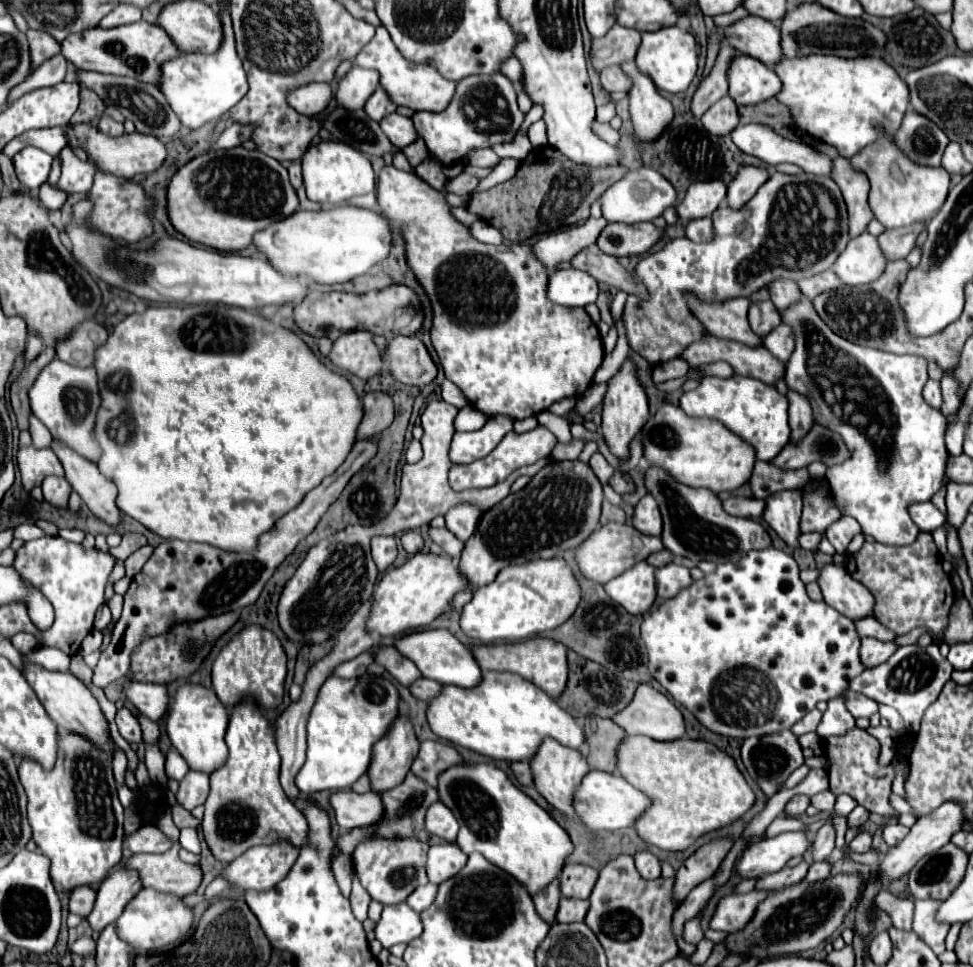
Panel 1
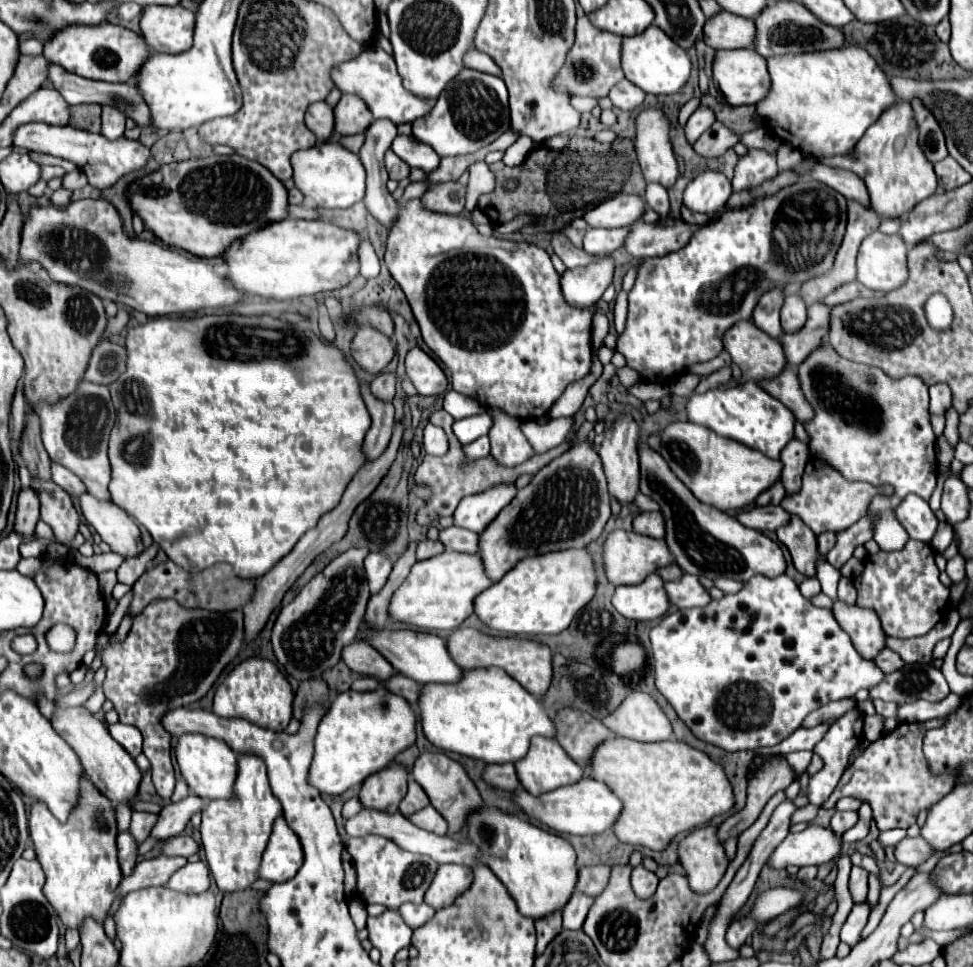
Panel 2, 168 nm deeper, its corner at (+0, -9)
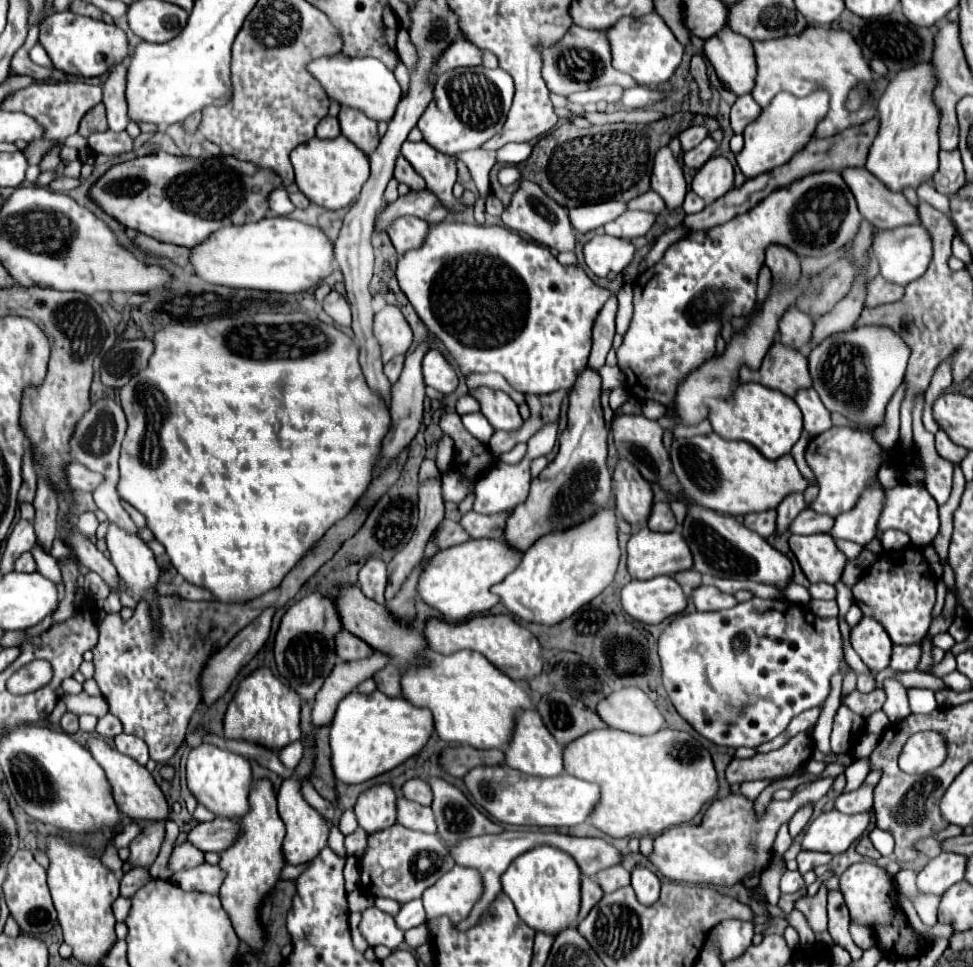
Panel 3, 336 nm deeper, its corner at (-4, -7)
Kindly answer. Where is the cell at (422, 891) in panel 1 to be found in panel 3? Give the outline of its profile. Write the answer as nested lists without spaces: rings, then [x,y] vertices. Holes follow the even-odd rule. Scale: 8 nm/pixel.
[[[415,899],[415,901],[409,901],[409,903],[401,905],[401,911],[395,915],[395,921],[397,921],[397,925],[401,925],[403,931],[423,925],[427,921],[427,913],[423,909],[423,901]]]

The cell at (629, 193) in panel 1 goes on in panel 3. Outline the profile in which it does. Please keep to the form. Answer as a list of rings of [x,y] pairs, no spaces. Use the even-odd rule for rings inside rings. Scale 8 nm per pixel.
[[[605,201],[605,203],[595,203],[595,205],[585,205],[569,211],[569,219],[573,221],[575,231],[591,231],[599,229],[609,221],[615,221],[621,213],[627,211],[627,203],[623,201]]]

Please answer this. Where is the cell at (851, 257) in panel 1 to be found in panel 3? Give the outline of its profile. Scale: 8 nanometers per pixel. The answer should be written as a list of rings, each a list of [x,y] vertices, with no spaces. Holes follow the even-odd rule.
[[[919,223],[901,225],[889,231],[877,231],[873,237],[873,253],[879,265],[879,275],[889,283],[905,287],[911,281],[919,279],[929,265],[929,257],[931,257],[929,235],[925,233],[925,229],[921,229]]]

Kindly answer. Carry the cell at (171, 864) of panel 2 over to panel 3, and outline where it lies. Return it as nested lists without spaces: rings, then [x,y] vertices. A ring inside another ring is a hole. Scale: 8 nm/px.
[[[183,843],[183,845],[177,845],[169,857],[169,871],[181,871],[181,869],[189,869],[189,867],[195,867],[195,865],[201,865],[203,863],[203,853],[199,849],[193,849],[193,845],[189,843]]]

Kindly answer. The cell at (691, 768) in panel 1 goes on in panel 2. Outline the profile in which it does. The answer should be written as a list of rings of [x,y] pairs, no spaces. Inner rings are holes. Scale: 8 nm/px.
[[[625,737],[605,739],[589,763],[589,777],[607,783],[621,799],[623,809],[613,823],[613,833],[621,843],[661,851],[681,831],[691,831],[709,823],[715,815],[733,807],[733,791],[723,767],[713,763],[703,751],[681,741],[639,743]]]

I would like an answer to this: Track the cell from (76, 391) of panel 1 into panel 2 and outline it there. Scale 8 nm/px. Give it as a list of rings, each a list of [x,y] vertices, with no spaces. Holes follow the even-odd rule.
[[[81,381],[79,389],[61,399],[55,405],[41,405],[39,407],[39,419],[41,419],[41,431],[43,431],[43,445],[51,457],[51,461],[57,461],[71,469],[87,487],[87,491],[95,499],[111,501],[111,495],[107,491],[107,485],[111,481],[111,467],[107,461],[107,445],[111,429],[117,421],[117,411],[111,403],[109,389],[103,385]]]

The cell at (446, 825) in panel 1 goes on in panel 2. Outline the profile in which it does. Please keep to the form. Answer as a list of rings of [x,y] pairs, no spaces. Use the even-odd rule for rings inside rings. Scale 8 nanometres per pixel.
[[[429,805],[429,807],[425,807],[425,809],[421,809],[421,811],[413,813],[413,815],[409,815],[407,819],[413,825],[417,825],[417,827],[421,827],[425,831],[431,831],[435,835],[445,835],[447,833],[447,821],[435,811],[433,805]]]

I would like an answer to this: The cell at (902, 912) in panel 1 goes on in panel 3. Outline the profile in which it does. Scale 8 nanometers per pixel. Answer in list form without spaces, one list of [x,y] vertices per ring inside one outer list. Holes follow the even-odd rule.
[[[853,921],[853,923],[849,925],[849,933],[851,933],[853,941],[855,941],[863,951],[875,945],[875,933],[873,933],[867,925],[861,925],[861,923],[855,923],[855,921]]]

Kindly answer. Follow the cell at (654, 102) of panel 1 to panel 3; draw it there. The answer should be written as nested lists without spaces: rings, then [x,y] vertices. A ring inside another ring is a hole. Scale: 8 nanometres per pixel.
[[[661,147],[655,155],[653,173],[651,173],[651,189],[663,197],[667,209],[681,207],[685,199],[687,183],[683,177],[683,167],[669,147]]]

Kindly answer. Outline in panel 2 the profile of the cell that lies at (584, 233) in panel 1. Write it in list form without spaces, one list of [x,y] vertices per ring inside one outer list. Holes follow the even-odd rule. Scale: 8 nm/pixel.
[[[629,227],[619,229],[589,229],[583,241],[583,249],[589,255],[609,255],[615,249],[623,247],[625,235],[629,235]]]

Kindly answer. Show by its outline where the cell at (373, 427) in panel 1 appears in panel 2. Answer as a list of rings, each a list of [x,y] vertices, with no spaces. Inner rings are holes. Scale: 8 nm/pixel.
[[[391,371],[379,373],[373,381],[371,381],[371,391],[377,399],[393,399],[395,397],[395,375]]]

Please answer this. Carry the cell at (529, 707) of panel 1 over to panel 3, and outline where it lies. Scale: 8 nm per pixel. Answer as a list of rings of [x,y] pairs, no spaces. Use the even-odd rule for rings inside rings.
[[[463,649],[461,653],[445,657],[433,651],[433,657],[437,657],[437,661],[433,661],[435,665],[429,665],[429,669],[405,673],[401,687],[405,689],[405,699],[433,713],[435,731],[445,743],[469,745],[475,749],[505,749],[513,741],[517,715],[521,711],[537,711],[537,705],[521,685],[479,653]]]

